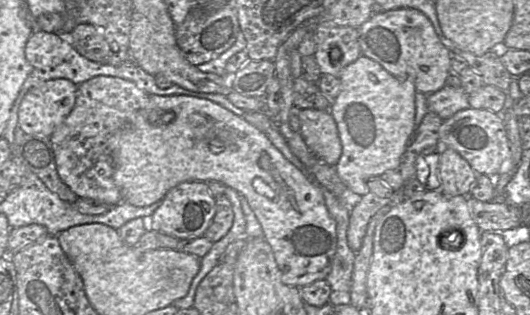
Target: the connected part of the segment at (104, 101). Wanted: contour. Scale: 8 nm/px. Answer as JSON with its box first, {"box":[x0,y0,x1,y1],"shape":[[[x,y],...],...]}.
{"box":[50,76,165,206],"shape":[[[96,76],[81,83],[72,111],[50,136],[60,179],[79,198],[98,200],[110,206],[118,205],[122,198],[113,179],[109,138],[136,116],[143,116],[151,123],[160,123],[165,113],[152,107],[149,94],[138,88],[133,81]]]}

